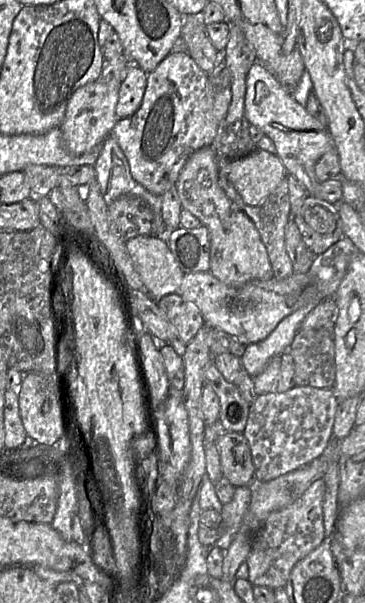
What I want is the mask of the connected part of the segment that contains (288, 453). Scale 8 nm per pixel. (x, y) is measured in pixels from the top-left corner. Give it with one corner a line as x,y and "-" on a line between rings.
295,386
286,392
259,395
251,405
247,425
243,432
246,437
255,466
254,480
267,482
309,464
323,455
333,437
333,426
338,399
330,388

